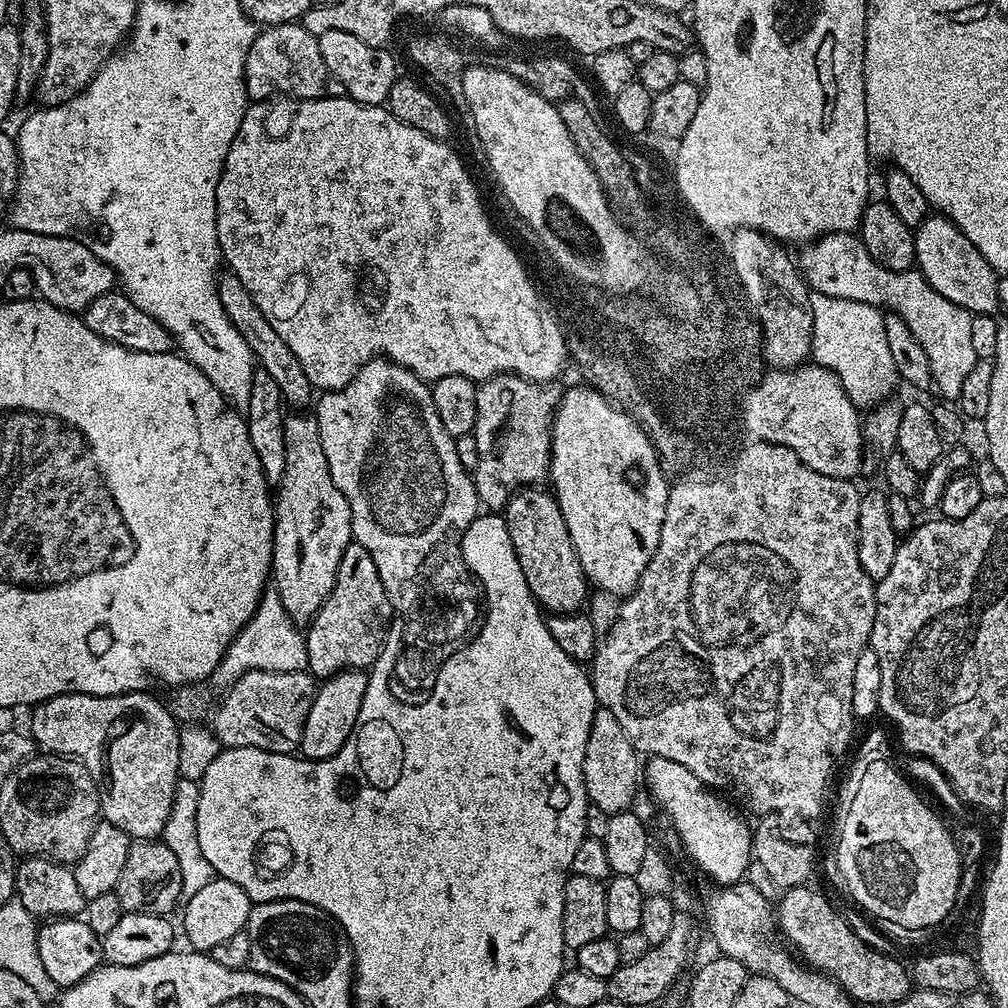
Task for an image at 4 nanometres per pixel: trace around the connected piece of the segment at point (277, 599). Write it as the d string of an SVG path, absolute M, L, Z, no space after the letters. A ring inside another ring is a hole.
M275 590L265 591L261 596L254 614L242 626L242 630L230 642L216 671L212 673L211 683L216 683L220 690L227 690L242 674L250 670L267 672L302 672L308 667L306 636L290 618L282 598Z

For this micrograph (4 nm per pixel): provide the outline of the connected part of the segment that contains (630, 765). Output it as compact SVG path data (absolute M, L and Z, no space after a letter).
M597 707L594 722L590 726L590 738L586 738L586 758L582 762L584 785L588 803L608 813L627 812L633 807L636 787L642 784L642 756L626 738L626 730L618 726L618 718L610 710Z

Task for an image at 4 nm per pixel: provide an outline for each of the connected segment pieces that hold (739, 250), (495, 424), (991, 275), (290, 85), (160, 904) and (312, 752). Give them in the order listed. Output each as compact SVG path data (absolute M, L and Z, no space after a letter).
M737 228L731 233L730 239L732 241L728 244L728 256L732 259L732 268L736 271L736 276L740 279L740 284L744 287L744 296L748 299L746 301L747 307L750 309L751 315L754 317L755 323L760 323L760 332L764 335L764 352L762 348L762 358L764 354L764 360L769 365L767 366L772 370L791 370L801 367L812 355L812 327L814 326L814 314L812 313L812 296L810 295L810 289L804 282L803 276L800 275L800 269L797 261L788 257L789 249L785 245L775 241L770 236L765 236L762 232L756 232L753 228Z
M505 374L493 376L491 380L485 380L476 389L476 401L478 402L478 414L476 415L476 427L474 435L478 442L478 466L474 469L474 479L476 481L476 499L481 505L484 504L488 510L503 510L508 505L508 499L519 492L525 486L535 485L537 482L544 482L549 479L552 467L552 417L556 414L556 408L560 405L561 389L556 389L557 385L552 382L540 383L535 380L523 380L521 376Z
M929 214L922 223L914 229L916 237L915 267L930 282L942 298L950 298L958 306L973 314L992 314L1000 308L996 293L997 273L978 254L974 242L966 238L947 216Z
M300 22L274 24L257 31L254 46L250 48L250 54L246 58L244 85L249 97L256 102L275 97L277 94L287 94L298 100L320 100L326 95L344 95L342 82L330 79L326 70L326 62L322 62L322 50L318 37L306 31L303 23Z
M163 839L137 840L126 854L126 866L122 878L118 878L115 890L118 902L122 902L125 912L141 912L155 916L168 916L182 900L182 866L174 858L174 850L164 844Z
M364 670L338 672L334 676L327 677L319 685L314 702L310 706L310 714L306 714L298 749L299 755L306 760L325 760L338 754L338 750L342 750L358 722L367 685L368 672Z

